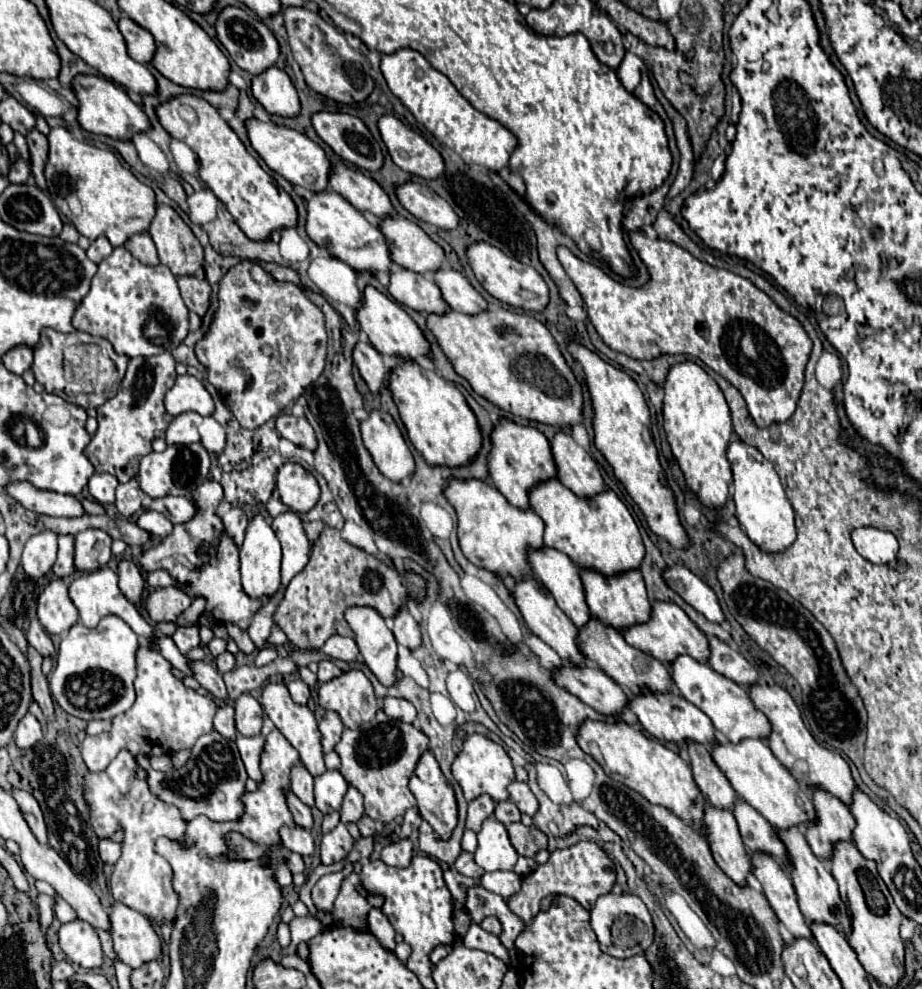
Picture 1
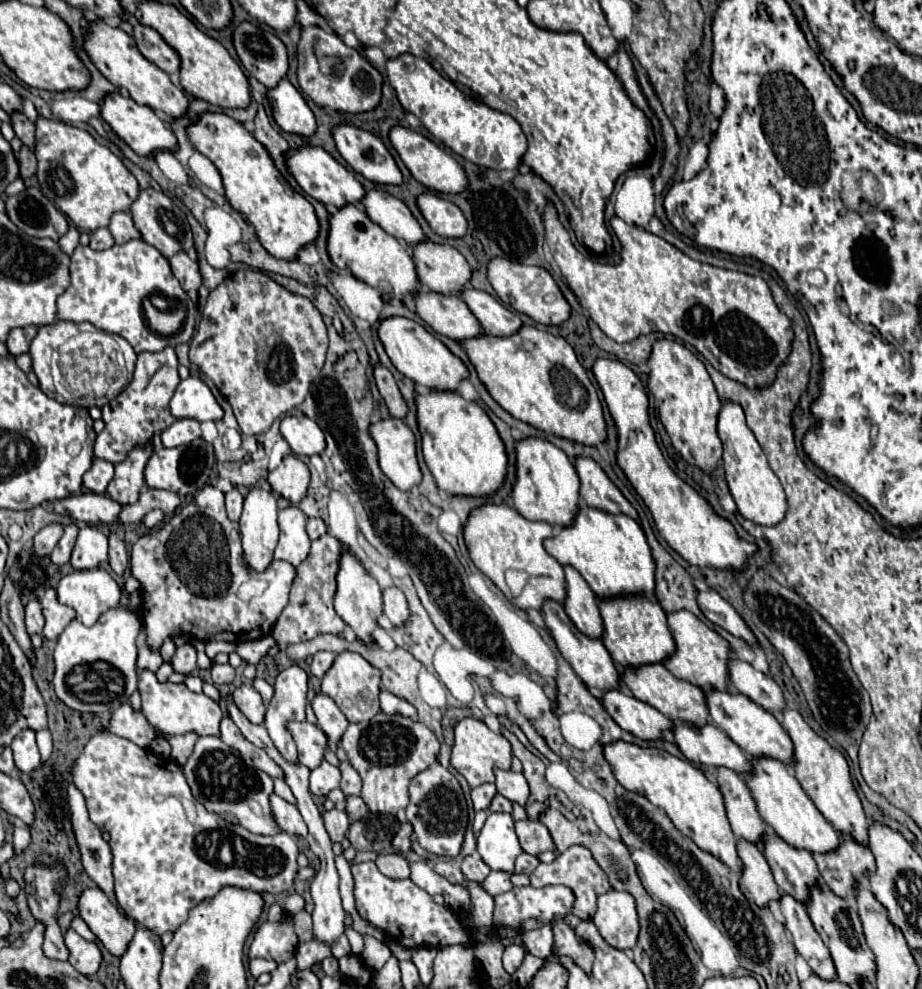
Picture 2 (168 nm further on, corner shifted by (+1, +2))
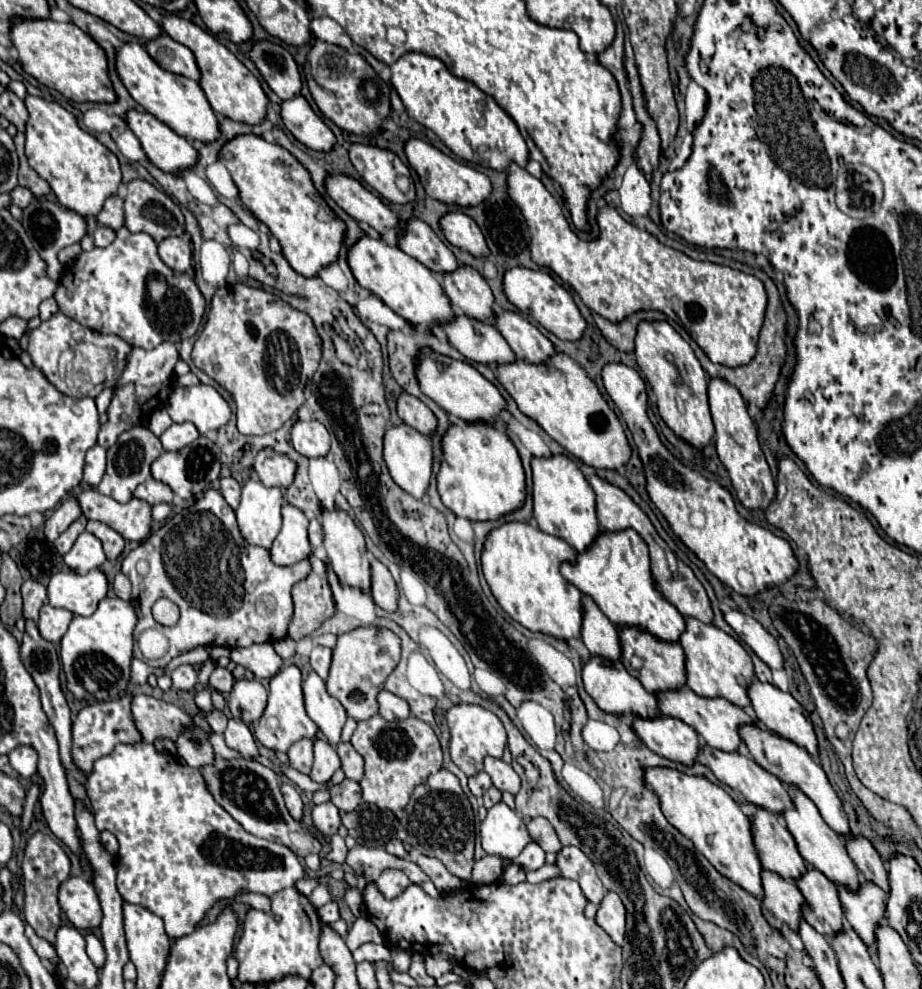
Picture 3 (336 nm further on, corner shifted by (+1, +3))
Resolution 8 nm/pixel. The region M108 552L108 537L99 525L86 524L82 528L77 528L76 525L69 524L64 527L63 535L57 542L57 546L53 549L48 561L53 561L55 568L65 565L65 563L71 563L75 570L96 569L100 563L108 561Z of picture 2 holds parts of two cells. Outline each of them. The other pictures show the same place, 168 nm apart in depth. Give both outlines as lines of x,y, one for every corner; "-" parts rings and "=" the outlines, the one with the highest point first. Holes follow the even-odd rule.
69,524
64,527
62,537
57,542
57,546
55,546
48,559
49,562
53,561
55,563
55,568
65,565
65,563
70,563
71,554
79,531
80,528
77,528
74,524
=
86,524
80,528
70,563
75,570
96,569
109,558
108,537
99,525

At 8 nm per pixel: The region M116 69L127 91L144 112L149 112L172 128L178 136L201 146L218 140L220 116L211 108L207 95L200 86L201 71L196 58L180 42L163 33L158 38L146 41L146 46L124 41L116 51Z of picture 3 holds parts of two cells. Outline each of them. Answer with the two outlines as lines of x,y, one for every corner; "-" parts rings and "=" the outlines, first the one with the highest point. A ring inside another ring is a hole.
163,33
158,38
146,41
144,48
161,68
200,83
201,71
193,52
187,46
=
131,39
124,41
122,46
117,48
116,69
127,91
142,111
149,112
172,128
178,136
183,136
196,145
201,146
218,140
221,134
220,116
211,108
200,83
161,68
149,56
144,46
132,42

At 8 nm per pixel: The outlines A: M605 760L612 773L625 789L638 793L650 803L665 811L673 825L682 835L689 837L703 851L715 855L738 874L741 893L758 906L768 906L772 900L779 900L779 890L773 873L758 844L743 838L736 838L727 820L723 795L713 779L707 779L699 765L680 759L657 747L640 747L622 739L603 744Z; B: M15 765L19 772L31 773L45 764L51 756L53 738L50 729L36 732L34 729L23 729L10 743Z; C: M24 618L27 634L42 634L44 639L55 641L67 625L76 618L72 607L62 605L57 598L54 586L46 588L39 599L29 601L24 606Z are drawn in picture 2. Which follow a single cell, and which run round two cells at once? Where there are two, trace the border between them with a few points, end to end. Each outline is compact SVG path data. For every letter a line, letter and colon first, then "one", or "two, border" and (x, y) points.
A: two, border (739, 839), (735, 843), (736, 854), (741, 863), (737, 873)
B: two, border (36, 732), (35, 742), (41, 764)
C: two, border (39, 599), (43, 617), (42, 633)

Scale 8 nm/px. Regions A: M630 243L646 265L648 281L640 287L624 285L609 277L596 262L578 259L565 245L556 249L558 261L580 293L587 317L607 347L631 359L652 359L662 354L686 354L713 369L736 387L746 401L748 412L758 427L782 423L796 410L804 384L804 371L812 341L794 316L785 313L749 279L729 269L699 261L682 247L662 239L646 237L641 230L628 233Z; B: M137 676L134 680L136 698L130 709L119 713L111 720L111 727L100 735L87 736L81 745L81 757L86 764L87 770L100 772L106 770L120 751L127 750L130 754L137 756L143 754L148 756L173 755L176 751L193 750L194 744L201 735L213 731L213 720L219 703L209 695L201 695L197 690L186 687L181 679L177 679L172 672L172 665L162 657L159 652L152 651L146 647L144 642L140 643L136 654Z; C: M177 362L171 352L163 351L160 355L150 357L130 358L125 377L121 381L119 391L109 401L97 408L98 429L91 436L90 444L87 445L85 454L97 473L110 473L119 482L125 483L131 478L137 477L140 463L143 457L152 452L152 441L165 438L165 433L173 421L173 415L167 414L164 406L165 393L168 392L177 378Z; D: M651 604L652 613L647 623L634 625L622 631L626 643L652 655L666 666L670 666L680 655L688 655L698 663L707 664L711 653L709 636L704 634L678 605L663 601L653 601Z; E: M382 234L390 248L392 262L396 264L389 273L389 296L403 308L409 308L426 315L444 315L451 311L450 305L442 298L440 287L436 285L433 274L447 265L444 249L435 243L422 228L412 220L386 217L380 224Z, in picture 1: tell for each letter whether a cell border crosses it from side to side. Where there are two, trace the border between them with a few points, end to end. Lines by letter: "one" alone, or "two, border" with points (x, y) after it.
A: one
B: one
C: one
D: one
E: two, border (396, 265), (420, 274), (432, 274)

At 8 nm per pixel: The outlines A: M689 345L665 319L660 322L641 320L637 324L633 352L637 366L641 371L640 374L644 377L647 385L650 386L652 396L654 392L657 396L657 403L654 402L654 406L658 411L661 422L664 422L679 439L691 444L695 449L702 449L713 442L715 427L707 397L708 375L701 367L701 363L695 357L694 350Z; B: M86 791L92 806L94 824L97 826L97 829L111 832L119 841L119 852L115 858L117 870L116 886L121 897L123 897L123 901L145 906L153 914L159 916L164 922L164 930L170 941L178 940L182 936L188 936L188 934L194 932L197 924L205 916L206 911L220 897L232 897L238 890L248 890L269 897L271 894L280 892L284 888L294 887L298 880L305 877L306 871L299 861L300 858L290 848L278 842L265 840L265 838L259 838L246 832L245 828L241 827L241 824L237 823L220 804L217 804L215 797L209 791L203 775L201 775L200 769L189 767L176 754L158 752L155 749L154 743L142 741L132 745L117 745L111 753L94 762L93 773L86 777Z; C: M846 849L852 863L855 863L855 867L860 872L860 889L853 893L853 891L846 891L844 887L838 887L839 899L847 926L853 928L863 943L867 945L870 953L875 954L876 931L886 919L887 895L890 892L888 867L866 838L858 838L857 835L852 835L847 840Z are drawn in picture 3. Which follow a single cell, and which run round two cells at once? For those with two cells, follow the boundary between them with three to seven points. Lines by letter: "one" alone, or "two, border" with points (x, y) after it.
A: one
B: one
C: two, border (861, 878), (872, 882), (887, 893)

